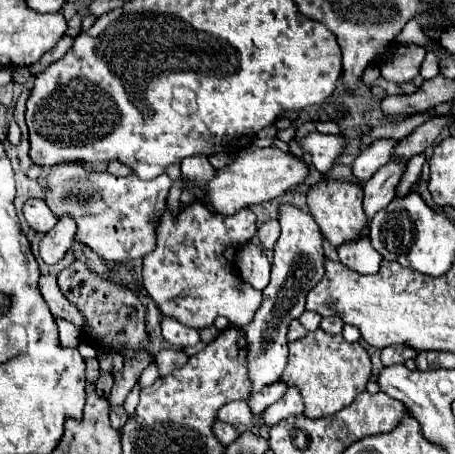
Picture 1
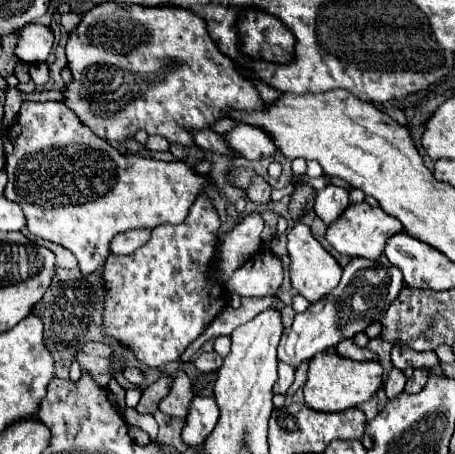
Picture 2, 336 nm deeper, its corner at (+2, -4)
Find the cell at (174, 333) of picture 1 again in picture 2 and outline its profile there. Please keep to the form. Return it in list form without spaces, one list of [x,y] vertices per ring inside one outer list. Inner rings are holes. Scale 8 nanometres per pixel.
[[[200,194],[182,224],[160,224],[152,230],[150,240],[138,248],[134,254],[116,256],[110,254],[104,262],[106,280],[106,300],[102,312],[102,332],[104,336],[120,342],[124,348],[132,350],[134,356],[150,368],[158,368],[166,362],[174,362],[192,344],[212,320],[228,306],[226,284],[214,276],[216,244],[218,244],[220,216],[206,194]]]

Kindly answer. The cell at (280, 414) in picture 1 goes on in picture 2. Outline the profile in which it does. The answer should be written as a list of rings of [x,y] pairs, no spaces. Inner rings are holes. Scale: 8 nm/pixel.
[[[386,256],[378,258],[376,262],[366,258],[352,258],[342,270],[340,284],[322,300],[310,304],[306,312],[296,314],[294,324],[284,330],[282,342],[278,346],[278,360],[298,368],[304,360],[310,360],[314,354],[324,352],[326,348],[336,346],[346,338],[354,338],[358,332],[364,332],[372,322],[382,320],[382,314],[386,314],[390,302],[394,302],[402,286],[402,272],[392,266]],[[359,294],[370,296],[366,296],[365,300]]]

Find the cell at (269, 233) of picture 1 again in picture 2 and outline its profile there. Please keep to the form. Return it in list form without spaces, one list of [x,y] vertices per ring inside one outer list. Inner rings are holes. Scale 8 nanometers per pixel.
[[[256,176],[252,182],[250,182],[250,186],[248,186],[248,198],[250,200],[254,200],[256,204],[262,204],[262,202],[270,202],[270,184],[264,180],[264,178],[260,178],[260,176]]]

